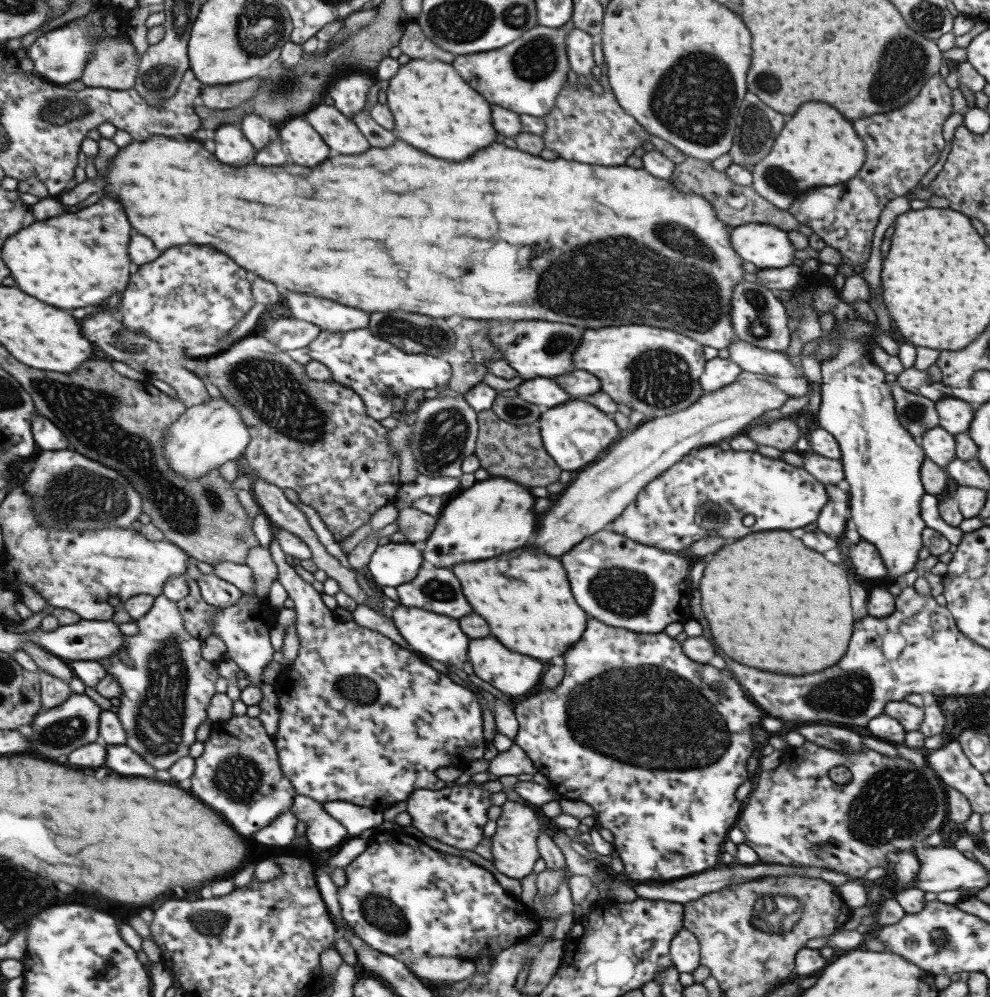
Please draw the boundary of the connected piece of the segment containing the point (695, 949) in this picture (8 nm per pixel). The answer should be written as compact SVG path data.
M683 928L676 932L669 945L669 958L678 973L690 973L700 965L699 945L692 932Z

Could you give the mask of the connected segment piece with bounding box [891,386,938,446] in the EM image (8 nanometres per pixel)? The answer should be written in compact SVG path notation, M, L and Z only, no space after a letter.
M901 386L891 387L893 409L900 425L912 436L920 446L922 434L938 425L938 416L934 402L920 393L907 392Z

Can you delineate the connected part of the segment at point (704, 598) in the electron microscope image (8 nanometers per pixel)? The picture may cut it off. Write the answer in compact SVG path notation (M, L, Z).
M753 532L723 546L705 564L699 580L699 596L715 644L739 664L803 676L833 666L845 654L853 622L845 570L805 548L789 532Z

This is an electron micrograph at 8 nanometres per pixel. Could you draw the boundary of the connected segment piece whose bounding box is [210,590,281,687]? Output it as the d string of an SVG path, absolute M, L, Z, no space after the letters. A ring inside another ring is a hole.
M255 590L251 593L243 593L239 591L241 597L237 603L225 608L218 608L216 618L212 622L212 634L218 636L225 644L227 659L232 660L237 669L245 673L249 685L259 686L261 681L261 673L272 661L274 652L269 643L269 628L275 624L273 621L274 614L281 608L271 608L267 600L257 599Z

